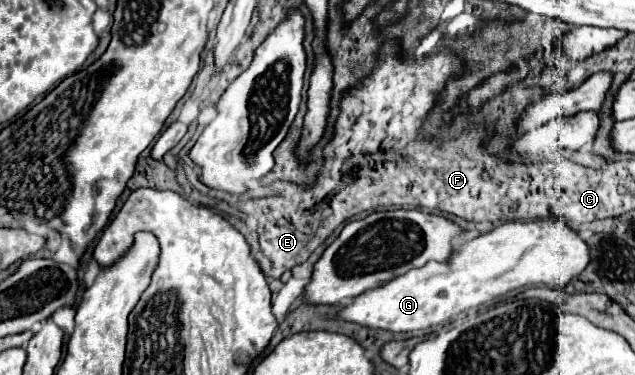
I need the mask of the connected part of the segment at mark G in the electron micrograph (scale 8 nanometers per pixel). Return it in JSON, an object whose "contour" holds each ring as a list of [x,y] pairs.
{"contour":[[[562,220],[506,222],[488,234],[464,242],[460,248],[450,264],[428,262],[356,296],[338,318],[392,332],[424,330],[516,288],[546,284],[564,290],[592,260],[588,244]]]}

